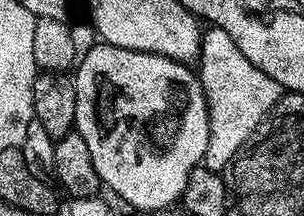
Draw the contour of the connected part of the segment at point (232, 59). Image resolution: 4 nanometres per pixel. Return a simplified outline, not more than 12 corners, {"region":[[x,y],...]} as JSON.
{"region":[[223,28],[201,35],[206,170],[221,172],[283,91]]}

